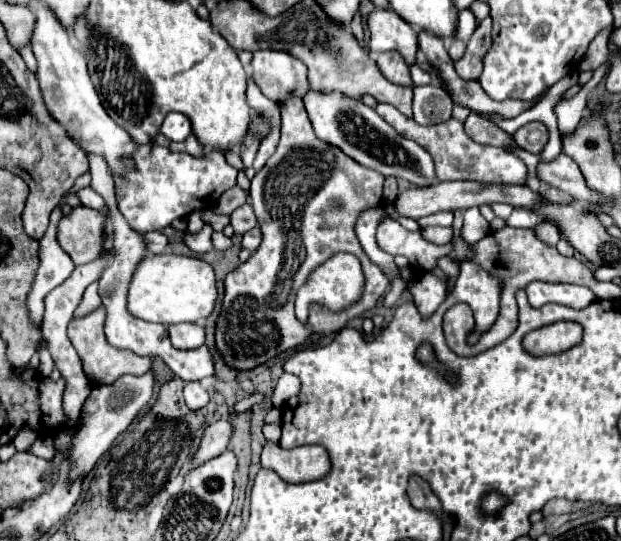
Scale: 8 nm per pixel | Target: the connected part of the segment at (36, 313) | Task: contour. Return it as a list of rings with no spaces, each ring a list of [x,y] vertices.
[[[62,202],[51,213],[48,229],[39,241],[37,274],[27,294],[27,310],[29,310],[29,320],[33,324],[41,324],[43,298],[53,288],[57,288],[75,268],[73,262],[67,258],[67,254],[61,250],[56,238],[57,224],[63,216],[61,205]]]

